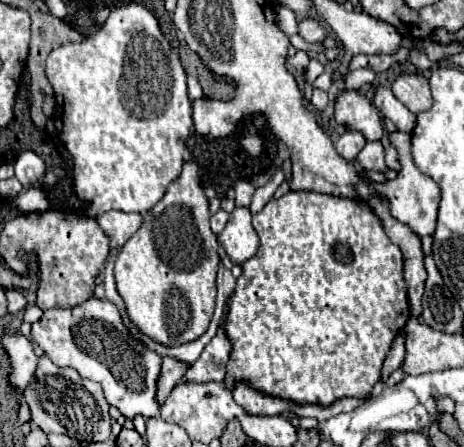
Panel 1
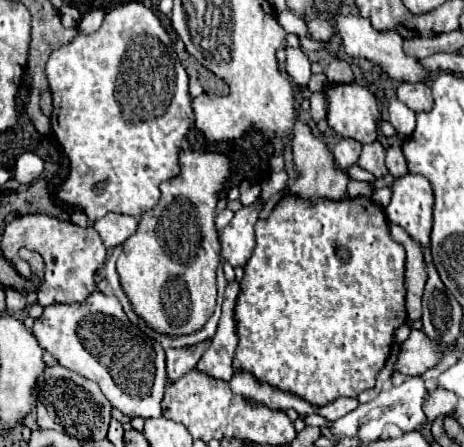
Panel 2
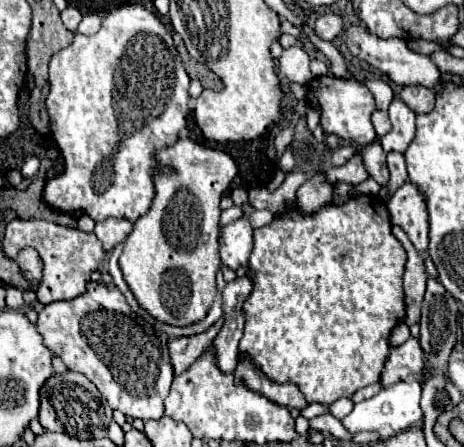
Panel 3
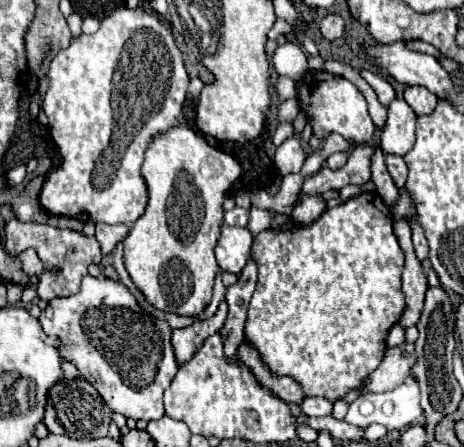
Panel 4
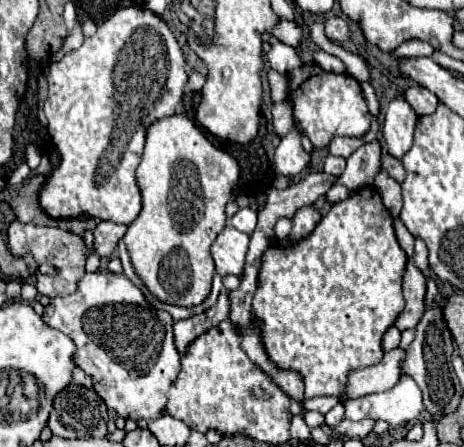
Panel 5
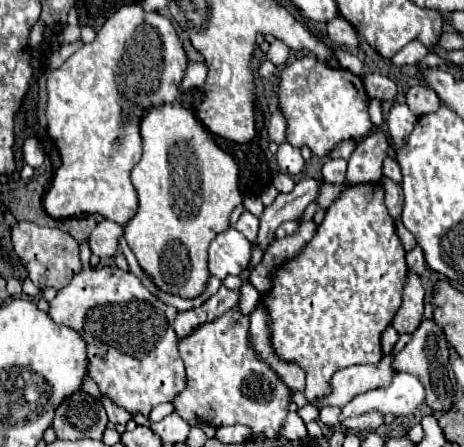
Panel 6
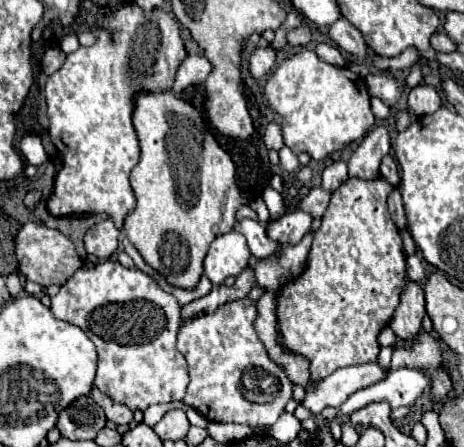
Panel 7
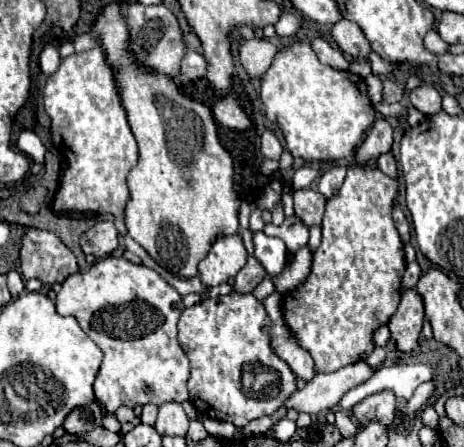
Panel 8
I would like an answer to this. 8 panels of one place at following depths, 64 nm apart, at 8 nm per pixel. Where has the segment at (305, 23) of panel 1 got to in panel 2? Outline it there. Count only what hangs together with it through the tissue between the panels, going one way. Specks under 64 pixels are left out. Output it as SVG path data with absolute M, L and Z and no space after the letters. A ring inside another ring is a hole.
M316 18L308 22L308 32L312 40L330 40L330 36L334 34L334 26L324 18Z

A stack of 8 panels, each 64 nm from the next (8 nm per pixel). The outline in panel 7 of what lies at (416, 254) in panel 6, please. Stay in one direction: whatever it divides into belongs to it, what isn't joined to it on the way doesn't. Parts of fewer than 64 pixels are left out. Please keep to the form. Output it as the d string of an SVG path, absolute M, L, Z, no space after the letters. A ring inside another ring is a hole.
M412 254L412 256L408 256L408 260L406 260L406 264L408 264L408 280L414 280L414 282L420 282L422 278L424 278L424 266L422 266L422 260L416 256L416 254Z

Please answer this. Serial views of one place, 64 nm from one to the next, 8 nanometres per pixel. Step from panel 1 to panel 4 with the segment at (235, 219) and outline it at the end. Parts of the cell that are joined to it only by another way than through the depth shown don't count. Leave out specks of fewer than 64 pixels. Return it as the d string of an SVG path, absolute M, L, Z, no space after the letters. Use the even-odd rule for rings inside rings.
M224 224L216 244L218 266L226 272L238 274L250 258L250 246L252 246L252 234L248 228L236 228Z

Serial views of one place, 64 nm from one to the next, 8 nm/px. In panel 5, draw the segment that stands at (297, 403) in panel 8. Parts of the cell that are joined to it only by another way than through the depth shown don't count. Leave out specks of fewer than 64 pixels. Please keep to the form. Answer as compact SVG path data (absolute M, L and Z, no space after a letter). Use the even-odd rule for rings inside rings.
M394 348L384 354L380 364L364 368L364 370L354 370L348 376L348 386L346 392L342 394L342 402L374 392L384 392L396 384L402 376L402 360L406 356L404 348Z

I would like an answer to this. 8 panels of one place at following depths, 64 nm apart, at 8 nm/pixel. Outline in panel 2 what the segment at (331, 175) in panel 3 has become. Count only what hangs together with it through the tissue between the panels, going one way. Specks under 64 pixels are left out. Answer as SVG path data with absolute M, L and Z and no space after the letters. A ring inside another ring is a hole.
M354 164L352 168L348 168L348 174L350 174L350 178L352 180L366 180L366 182L376 182L376 176L374 174L370 174L370 172L366 172L364 168L360 168L358 164Z

